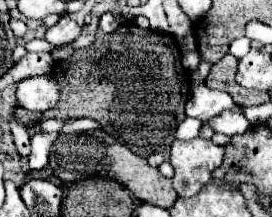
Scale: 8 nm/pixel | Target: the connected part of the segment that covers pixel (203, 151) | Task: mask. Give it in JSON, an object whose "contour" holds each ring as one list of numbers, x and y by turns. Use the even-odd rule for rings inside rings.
{"contour":[[201,136,189,142,175,140,171,146,171,166,175,168,173,190,183,198,195,196,211,180,211,172,221,166,223,154,223,146]]}

